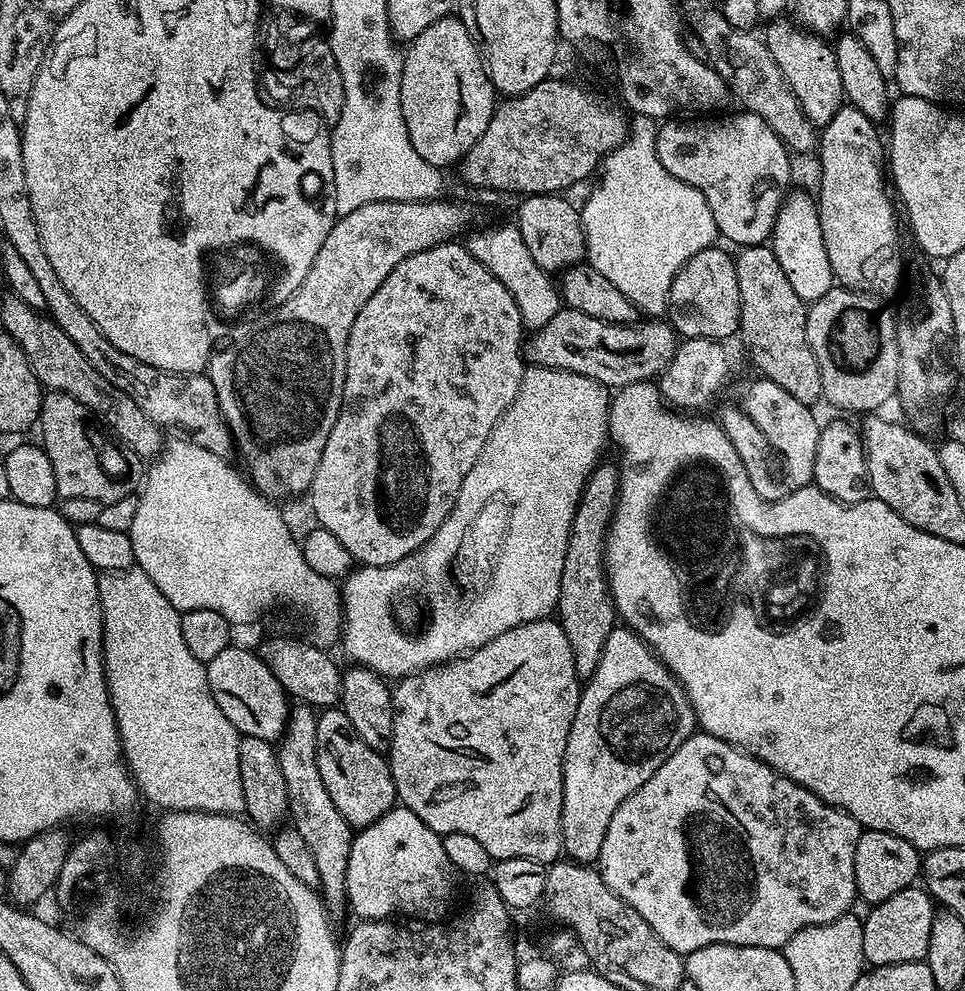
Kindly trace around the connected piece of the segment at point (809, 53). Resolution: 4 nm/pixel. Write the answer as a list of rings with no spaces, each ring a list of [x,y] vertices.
[[[777,18],[771,21],[767,25],[768,29],[762,32],[762,39],[768,45],[774,62],[781,68],[806,118],[817,129],[822,130],[830,122],[830,118],[834,118],[834,114],[838,114],[838,110],[846,104],[842,90],[842,74],[838,74],[835,47],[825,37],[797,26],[791,19],[790,21],[784,19],[788,18]]]

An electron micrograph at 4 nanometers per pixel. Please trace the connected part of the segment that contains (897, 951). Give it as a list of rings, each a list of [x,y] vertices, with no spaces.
[[[920,886],[898,890],[898,894],[886,898],[886,902],[871,905],[868,917],[863,920],[862,950],[865,961],[872,966],[923,961],[928,954],[930,926],[936,914],[932,897]]]

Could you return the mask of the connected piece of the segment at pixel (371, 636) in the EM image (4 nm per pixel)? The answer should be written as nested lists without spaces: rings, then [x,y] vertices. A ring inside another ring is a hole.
[[[525,367],[524,377],[522,378],[520,389],[514,398],[514,402],[504,411],[502,418],[494,426],[490,438],[486,438],[486,442],[482,446],[482,454],[478,454],[478,462],[474,462],[474,466],[470,466],[470,474],[466,474],[466,478],[462,478],[462,490],[458,490],[458,498],[454,502],[454,506],[450,510],[446,522],[442,522],[442,526],[438,526],[436,533],[418,551],[411,552],[409,556],[402,558],[396,564],[387,564],[386,566],[378,566],[377,568],[356,566],[353,567],[347,576],[343,577],[340,590],[340,602],[344,609],[342,649],[344,648],[345,654],[352,659],[349,661],[353,665],[368,668],[371,672],[376,673],[377,676],[395,682],[405,676],[411,676],[414,672],[421,672],[423,668],[431,668],[435,665],[455,660],[461,654],[471,652],[473,648],[481,648],[486,642],[498,638],[498,634],[502,634],[514,626],[547,617],[551,613],[548,611],[551,608],[553,611],[559,605],[562,566],[566,558],[568,539],[572,533],[572,523],[574,522],[576,507],[580,501],[582,490],[590,478],[590,474],[596,469],[597,464],[601,463],[603,456],[600,455],[604,452],[604,443],[607,445],[610,440],[608,434],[609,403],[609,389],[598,383],[594,378],[586,378],[582,374],[574,374],[573,372],[563,372],[557,368]],[[496,492],[508,492],[508,496],[512,496],[512,500],[516,500],[516,532],[512,532],[512,552],[524,552],[524,556],[516,556],[516,560],[524,560],[524,568],[520,568],[520,564],[516,564],[516,576],[512,576],[512,584],[504,584],[504,588],[500,588],[500,592],[508,592],[508,588],[512,588],[512,592],[508,592],[508,596],[500,596],[500,592],[488,592],[488,596],[480,596],[480,600],[460,600],[460,596],[456,596],[456,588],[452,588],[452,584],[448,584],[448,560],[452,560],[452,552],[456,552],[456,544],[460,544],[460,536],[464,536],[464,528],[468,528],[468,520],[472,520],[472,516],[476,516],[476,512],[480,512],[480,504],[484,504],[484,500],[488,500],[488,496],[496,496]],[[403,588],[424,588],[424,596],[428,599],[428,608],[432,611],[432,625],[425,630],[424,636],[412,637],[412,634],[400,634],[404,636],[384,636],[384,615],[387,614],[388,607],[391,606],[396,592],[402,591]]]

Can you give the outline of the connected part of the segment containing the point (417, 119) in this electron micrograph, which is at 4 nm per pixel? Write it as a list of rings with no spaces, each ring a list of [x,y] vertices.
[[[449,14],[434,22],[434,26],[426,26],[426,30],[422,30],[422,34],[415,36],[407,45],[402,66],[400,97],[406,134],[410,134],[410,142],[414,150],[418,150],[418,158],[430,162],[430,166],[447,170],[451,164],[452,167],[459,165],[464,155],[474,146],[474,142],[482,138],[486,126],[490,126],[493,112],[498,107],[498,93],[484,69],[480,46],[466,30],[459,15]]]

